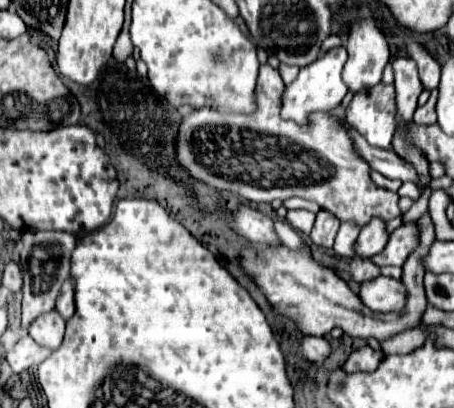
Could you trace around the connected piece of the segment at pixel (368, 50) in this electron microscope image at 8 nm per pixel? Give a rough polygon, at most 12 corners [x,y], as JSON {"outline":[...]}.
{"outline":[[374,19],[352,25],[342,79],[352,93],[380,83],[390,59]]}

